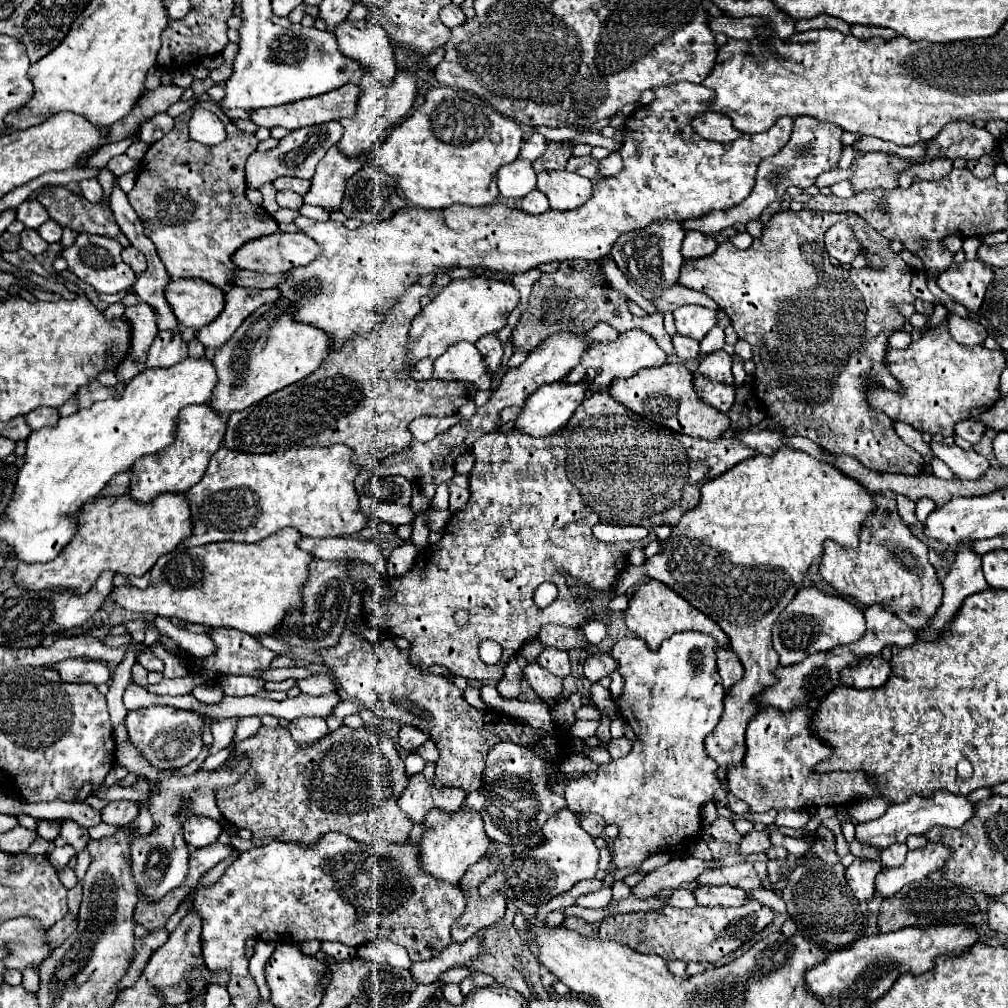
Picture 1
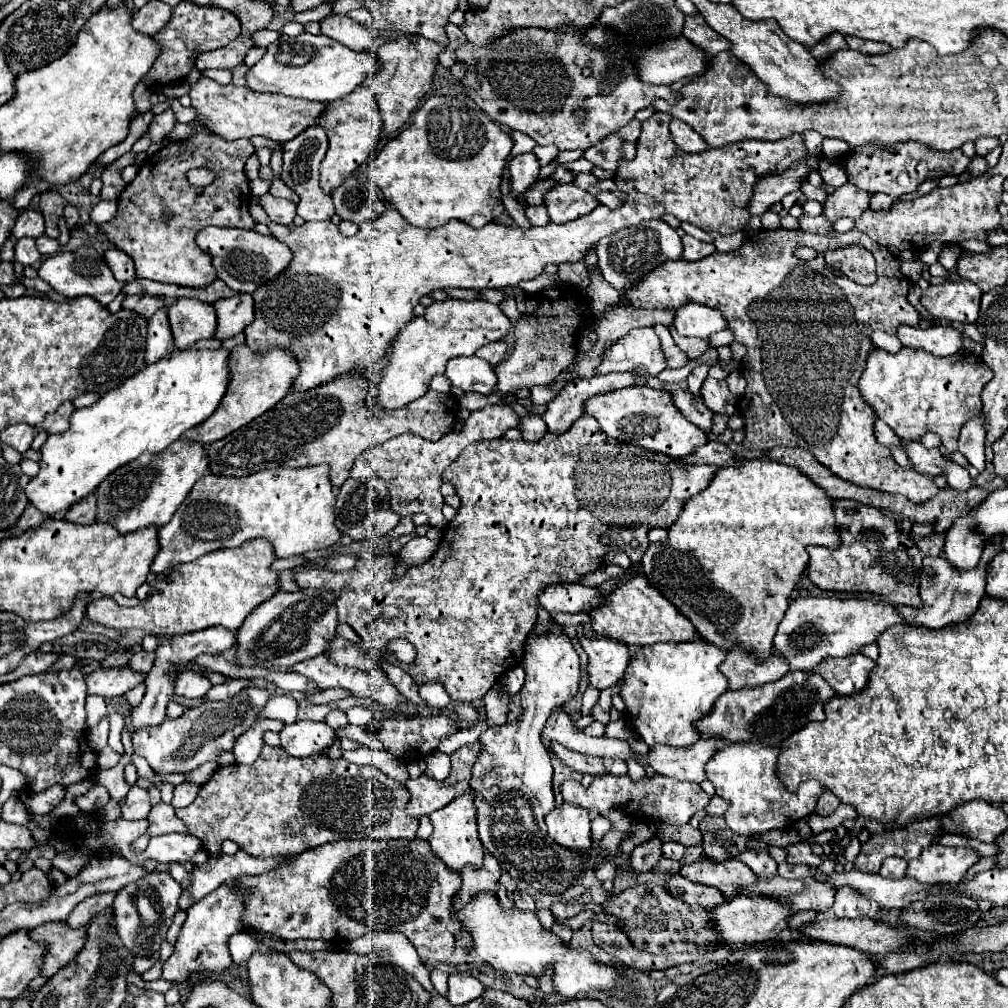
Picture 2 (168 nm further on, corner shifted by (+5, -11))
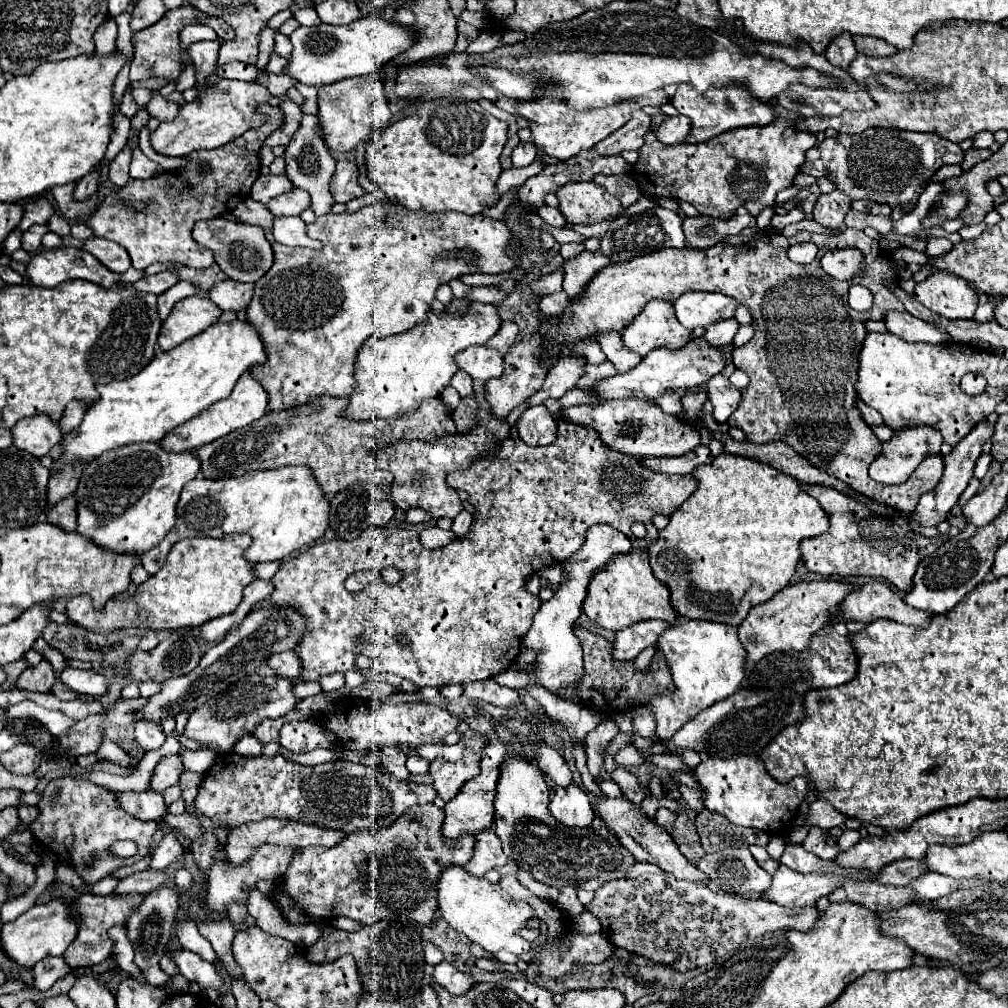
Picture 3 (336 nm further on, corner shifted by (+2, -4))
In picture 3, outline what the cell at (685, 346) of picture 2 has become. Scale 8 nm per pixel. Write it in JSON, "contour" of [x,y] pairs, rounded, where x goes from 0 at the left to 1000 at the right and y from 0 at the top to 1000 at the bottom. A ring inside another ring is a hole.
{"contour":[[[729,316],[723,318],[711,318],[701,324],[701,328],[695,332],[703,342],[719,342],[727,338],[727,332],[731,330],[733,322]]]}

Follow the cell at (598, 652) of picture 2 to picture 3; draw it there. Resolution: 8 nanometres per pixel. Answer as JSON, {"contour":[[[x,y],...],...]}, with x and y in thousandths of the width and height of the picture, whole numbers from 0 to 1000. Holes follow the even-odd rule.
{"contour":[[[636,616],[610,628],[608,652],[616,656],[630,654],[640,642],[650,640],[652,632],[662,624],[660,616]]]}

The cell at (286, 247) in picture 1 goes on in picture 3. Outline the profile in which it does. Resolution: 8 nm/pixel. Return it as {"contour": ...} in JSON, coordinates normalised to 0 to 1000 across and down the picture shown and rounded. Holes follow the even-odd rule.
{"contour":[[[215,215],[215,217],[203,217],[203,219],[195,219],[191,225],[191,237],[195,241],[199,241],[201,245],[209,247],[213,253],[215,263],[219,265],[219,269],[237,281],[253,281],[257,279],[259,273],[265,271],[265,267],[271,263],[273,259],[273,251],[269,247],[269,241],[263,237],[263,231],[257,223],[247,223],[247,221],[231,221],[223,215]]]}

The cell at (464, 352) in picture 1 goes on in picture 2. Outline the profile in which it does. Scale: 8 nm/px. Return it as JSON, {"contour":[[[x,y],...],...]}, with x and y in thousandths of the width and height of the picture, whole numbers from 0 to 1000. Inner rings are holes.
{"contour":[[[474,353],[448,355],[442,363],[442,375],[448,383],[460,389],[474,389],[484,393],[492,385],[490,363]]]}

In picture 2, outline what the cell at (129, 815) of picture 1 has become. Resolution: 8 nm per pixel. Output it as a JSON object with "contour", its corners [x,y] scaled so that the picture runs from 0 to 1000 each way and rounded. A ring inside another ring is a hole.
{"contour":[[[131,780],[127,790],[119,798],[121,802],[121,812],[125,813],[141,813],[149,806],[149,788],[147,784],[141,784],[137,780]]]}

